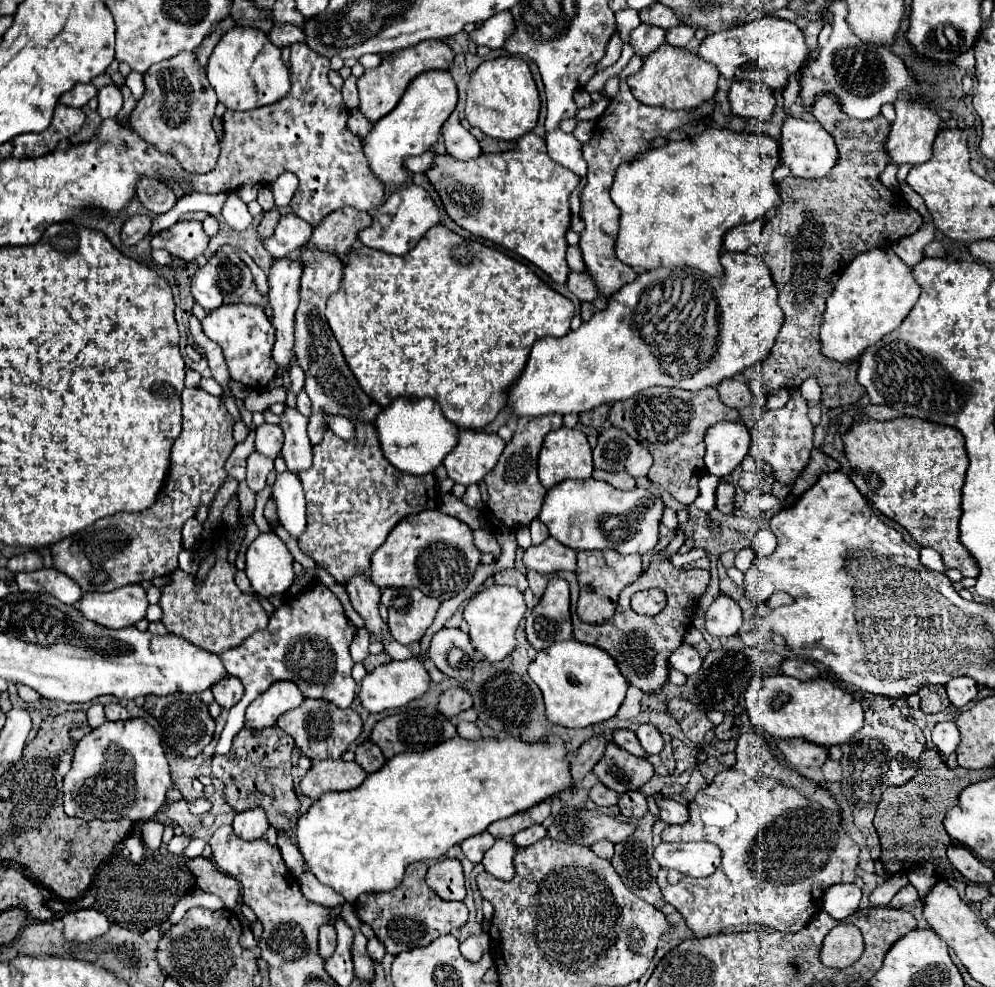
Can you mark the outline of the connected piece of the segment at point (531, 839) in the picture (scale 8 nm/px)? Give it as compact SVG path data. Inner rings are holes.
M534 824L534 826L530 826L530 828L526 828L526 830L518 832L518 834L514 834L514 836L512 836L512 842L514 842L518 848L522 848L522 846L530 846L530 844L542 840L544 836L546 836L546 828Z

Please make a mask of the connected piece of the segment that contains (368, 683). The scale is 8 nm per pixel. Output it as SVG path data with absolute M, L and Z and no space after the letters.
M412 656L410 660L404 660L404 662L392 660L390 664L378 666L374 672L366 674L366 678L360 684L360 692L358 692L362 706L368 712L384 712L384 710L392 710L392 708L402 708L408 702L424 696L424 692L428 690L428 684L430 684L430 676L428 676L424 662L426 660L422 656Z

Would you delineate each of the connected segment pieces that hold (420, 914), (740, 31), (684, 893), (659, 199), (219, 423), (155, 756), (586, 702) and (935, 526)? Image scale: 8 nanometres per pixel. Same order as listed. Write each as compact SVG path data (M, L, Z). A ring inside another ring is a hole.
M424 862L410 864L406 868L406 876L404 876L402 884L396 890L382 892L382 894L362 894L354 904L360 920L374 930L376 938L384 944L386 952L392 956L396 956L404 950L426 946L434 938L454 932L468 920L468 910L466 910L464 902L442 900L436 892L432 892L428 888L428 884L424 882L426 870L428 870L428 866Z
M762 16L742 26L710 34L698 46L698 56L706 62L712 62L724 78L764 82L772 90L786 86L788 76L802 66L806 54L808 46L802 30L796 24L774 16Z
M746 732L746 734L740 734L738 738L738 744L736 744L736 756L738 756L738 762L734 768L726 770L726 772L720 772L714 776L712 784L708 784L708 788L702 788L694 800L690 802L690 820L682 826L666 826L664 832L662 832L662 840L664 842L692 842L692 840L704 840L704 842L712 842L716 844L720 850L722 850L722 866L718 866L718 870L712 874L712 876L706 876L706 878L690 878L690 876L684 876L676 870L660 870L658 872L658 886L662 890L662 896L668 904L672 904L686 920L686 924L690 926L690 930L694 932L696 938L704 938L708 934L718 934L718 932L724 932L728 926L736 926L736 924L762 924L762 926L768 926L772 930L780 930L780 932L800 932L802 928L806 928L806 924L810 924L810 920L822 910L822 894L834 886L834 884L840 884L840 882L854 882L856 880L856 866L858 866L858 854L860 854L860 848L856 842L852 842L842 826L840 826L840 818L842 818L842 808L838 806L834 794L818 784L814 784L810 778L798 774L796 770L792 768L784 768L776 756L770 752L768 748L768 742L758 736L756 732Z
M706 128L702 134L668 142L666 146L642 152L632 162L616 170L610 190L612 202L620 208L620 230L616 240L616 256L638 272L658 266L694 266L708 274L722 274L720 250L724 234L744 222L768 218L780 202L774 182L774 168L780 162L778 142L766 134L734 132L728 128Z
M184 388L182 432L172 446L170 476L156 504L142 512L106 516L74 536L52 544L50 554L54 558L54 568L76 580L82 592L110 592L174 572L174 568L178 568L178 554L182 552L184 522L196 516L200 506L210 506L228 478L224 464L236 446L232 426L234 420L222 398L210 396L200 388Z
M144 718L104 722L78 744L72 770L64 776L64 812L82 820L150 820L166 802L170 766L158 732Z
M574 638L554 642L554 646L540 650L536 660L528 666L528 674L544 694L548 720L566 728L586 728L612 718L624 702L628 688L614 658Z
M856 414L854 426L850 426L850 430L842 436L842 440L844 440L844 454L850 462L848 472L852 476L850 480L854 482L854 486L860 488L862 496L866 496L876 506L878 512L904 526L920 546L934 548L948 568L960 570L962 576L976 578L978 564L958 540L958 522L962 516L962 486L968 470L964 436L952 426L942 426L918 418L904 416L892 422L880 422L868 418L866 414Z

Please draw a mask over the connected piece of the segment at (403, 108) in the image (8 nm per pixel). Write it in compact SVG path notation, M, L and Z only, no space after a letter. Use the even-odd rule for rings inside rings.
M432 70L414 78L396 108L382 120L374 122L372 130L364 138L364 156L376 180L380 180L386 188L404 186L410 176L408 168L404 166L404 160L410 156L422 156L436 144L440 128L456 108L456 102L458 92L450 72Z

